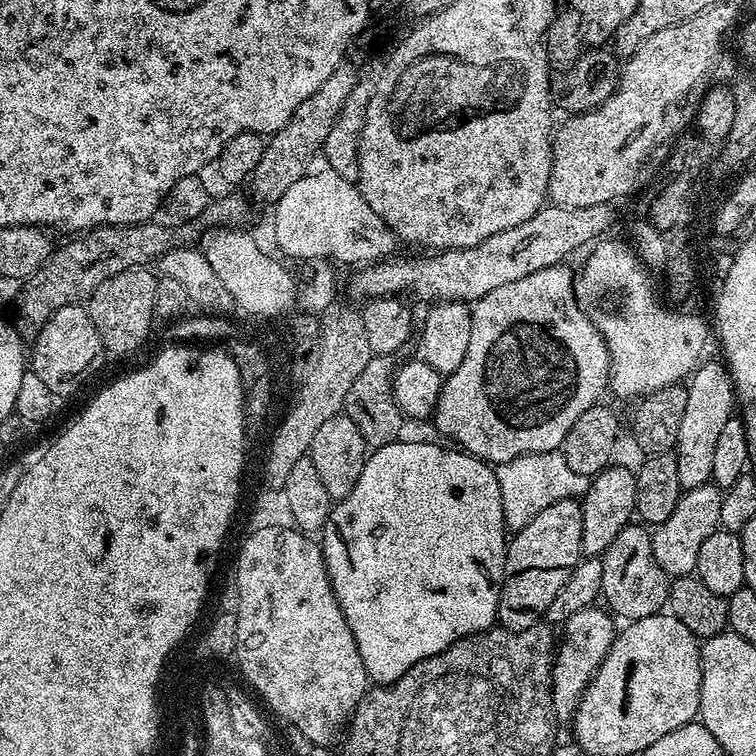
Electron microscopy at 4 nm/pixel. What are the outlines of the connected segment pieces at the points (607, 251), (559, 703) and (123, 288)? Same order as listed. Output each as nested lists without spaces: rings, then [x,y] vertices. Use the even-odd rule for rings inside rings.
[[[604,238],[591,249],[588,261],[580,268],[580,276],[575,277],[574,287],[576,301],[584,313],[591,318],[594,326],[602,334],[608,347],[608,388],[624,400],[635,401],[649,396],[652,392],[662,390],[671,384],[679,384],[691,377],[701,363],[700,355],[704,352],[704,343],[710,336],[710,328],[704,325],[700,316],[691,316],[688,310],[675,312],[667,303],[660,304],[660,296],[652,285],[653,273],[647,264],[640,259],[635,247],[627,239],[608,240]]]
[[[593,606],[578,610],[578,614],[570,614],[570,618],[562,625],[564,637],[561,640],[559,637],[552,661],[552,710],[557,721],[571,721],[589,680],[616,640],[618,628],[617,625],[612,625],[613,617],[599,608],[601,607]]]
[[[147,267],[122,270],[122,274],[106,278],[86,301],[94,326],[109,353],[117,352],[118,355],[124,356],[127,352],[142,347],[148,331],[152,328],[152,318],[157,315],[155,306],[157,277],[151,276],[148,271]]]

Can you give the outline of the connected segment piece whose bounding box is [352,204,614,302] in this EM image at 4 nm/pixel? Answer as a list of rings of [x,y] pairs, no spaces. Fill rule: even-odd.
[[[560,204],[545,206],[537,210],[534,218],[520,223],[519,226],[510,226],[510,230],[502,230],[502,234],[486,238],[486,242],[478,242],[478,246],[440,250],[435,254],[425,255],[428,257],[422,260],[382,259],[357,271],[360,273],[353,278],[352,288],[356,292],[361,292],[364,298],[396,298],[404,294],[400,292],[413,292],[420,300],[432,300],[428,302],[475,302],[490,294],[490,290],[506,286],[506,282],[518,282],[518,278],[526,278],[538,270],[557,267],[583,244],[591,245],[599,241],[607,233],[604,231],[612,224],[612,210],[614,210],[612,204],[581,208],[564,208]]]

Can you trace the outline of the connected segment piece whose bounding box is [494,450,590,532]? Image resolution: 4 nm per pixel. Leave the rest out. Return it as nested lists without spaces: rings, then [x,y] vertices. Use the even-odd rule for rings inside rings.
[[[558,450],[519,456],[506,464],[497,465],[494,471],[502,495],[504,525],[512,532],[526,527],[537,514],[554,502],[583,497],[590,482],[589,477],[574,474],[563,453]]]

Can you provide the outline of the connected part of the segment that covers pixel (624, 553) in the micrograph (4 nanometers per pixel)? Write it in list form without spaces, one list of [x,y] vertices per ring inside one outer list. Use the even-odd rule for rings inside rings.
[[[631,524],[614,538],[601,557],[603,603],[624,622],[659,615],[665,609],[671,588],[669,577],[654,561],[651,533],[641,525]]]

